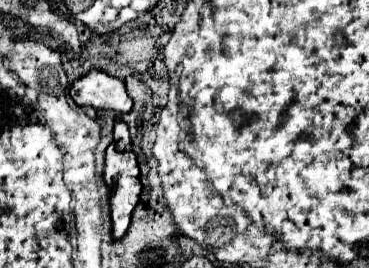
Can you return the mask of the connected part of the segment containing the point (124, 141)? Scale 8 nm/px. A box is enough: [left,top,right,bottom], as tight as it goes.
[104,119,142,239]

